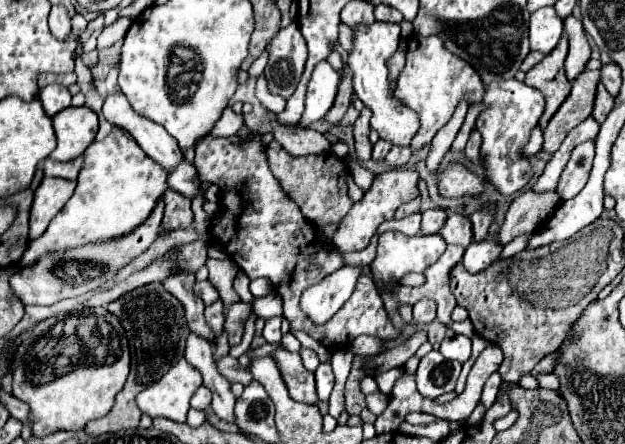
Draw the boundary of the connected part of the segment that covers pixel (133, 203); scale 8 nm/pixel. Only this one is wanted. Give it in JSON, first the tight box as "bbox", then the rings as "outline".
{"bbox":[20,132,168,266],"outline":[[[112,132],[104,140],[94,140],[84,150],[84,168],[80,170],[72,198],[54,216],[44,234],[28,242],[28,248],[20,258],[20,266],[34,266],[38,258],[58,250],[70,250],[130,234],[152,214],[156,202],[168,188],[168,170],[152,158],[144,158],[142,150],[134,148],[126,134]]]}

